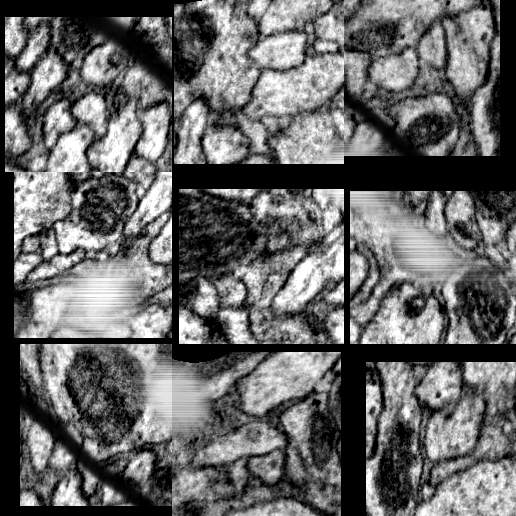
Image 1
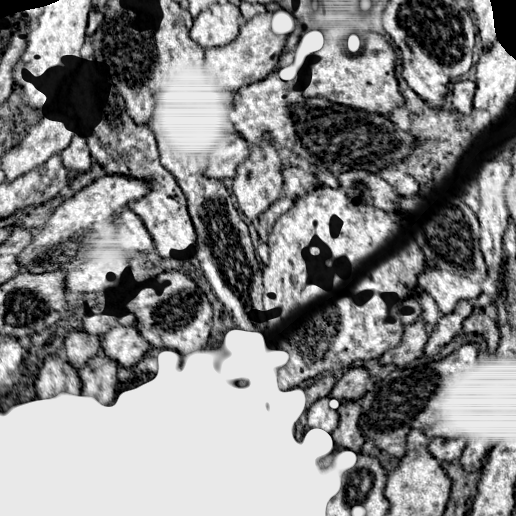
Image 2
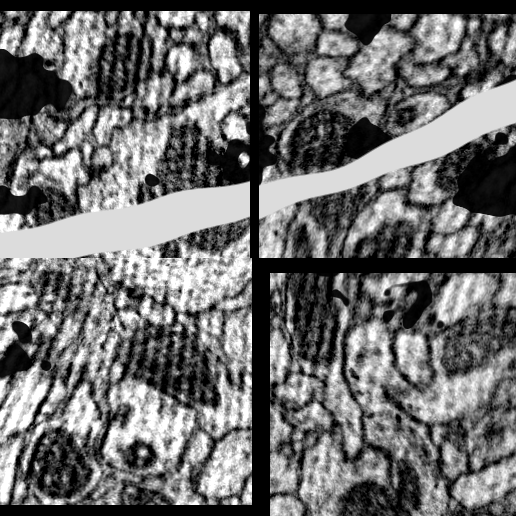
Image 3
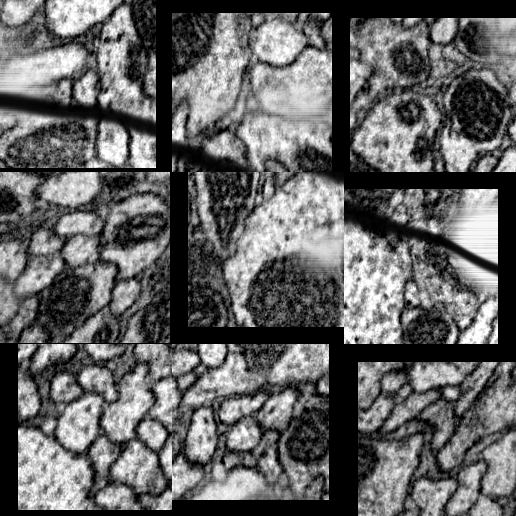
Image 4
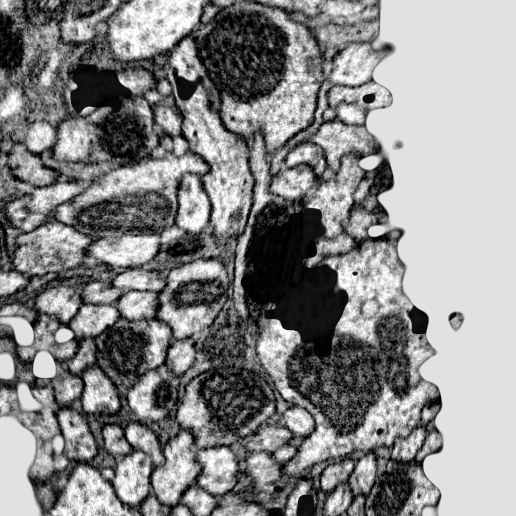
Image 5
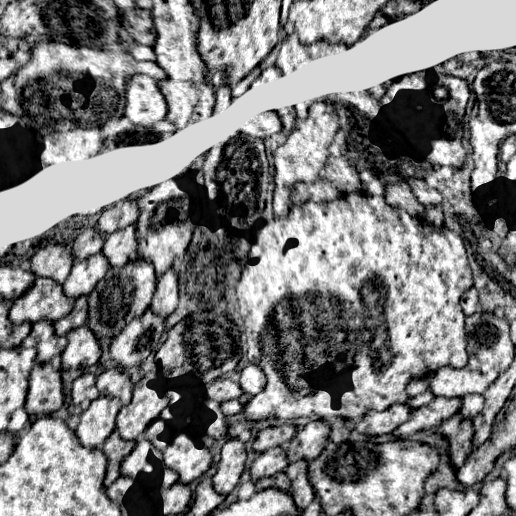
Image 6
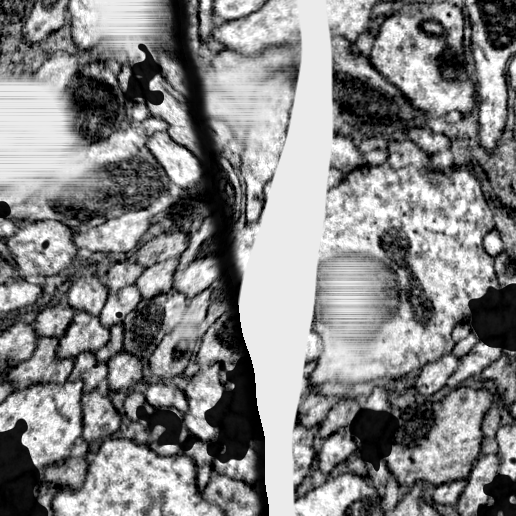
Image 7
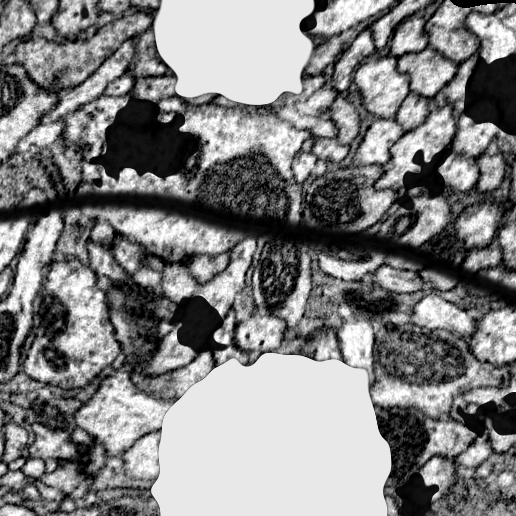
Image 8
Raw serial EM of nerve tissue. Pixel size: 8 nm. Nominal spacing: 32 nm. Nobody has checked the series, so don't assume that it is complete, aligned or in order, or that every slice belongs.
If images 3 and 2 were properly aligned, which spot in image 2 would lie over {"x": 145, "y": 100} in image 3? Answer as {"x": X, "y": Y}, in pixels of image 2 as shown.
{"x": 362, "y": 380}

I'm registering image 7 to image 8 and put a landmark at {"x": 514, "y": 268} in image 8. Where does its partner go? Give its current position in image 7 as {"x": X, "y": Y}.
{"x": 84, "y": 350}

